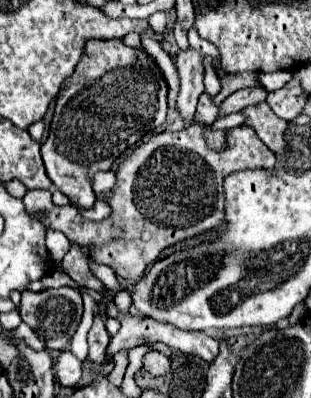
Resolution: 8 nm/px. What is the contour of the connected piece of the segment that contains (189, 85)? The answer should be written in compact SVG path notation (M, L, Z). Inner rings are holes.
M186 50L176 56L176 70L180 76L180 92L176 96L176 108L182 120L190 122L196 114L196 104L204 92L204 66L202 56L196 50Z

